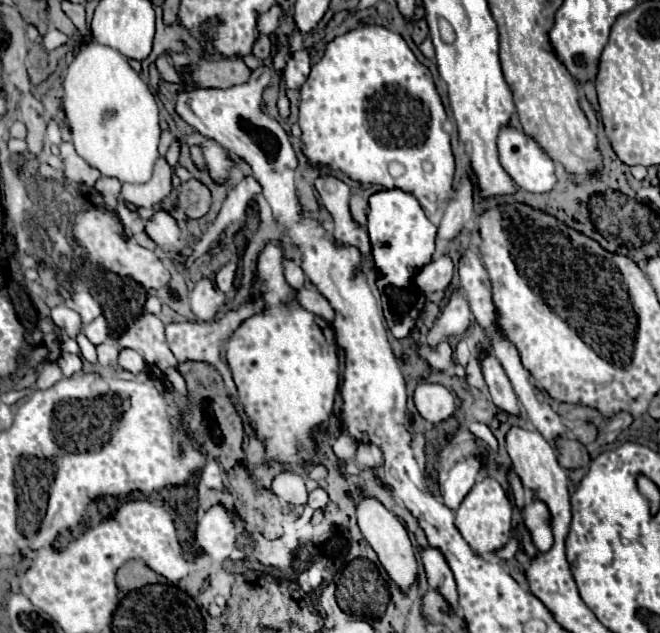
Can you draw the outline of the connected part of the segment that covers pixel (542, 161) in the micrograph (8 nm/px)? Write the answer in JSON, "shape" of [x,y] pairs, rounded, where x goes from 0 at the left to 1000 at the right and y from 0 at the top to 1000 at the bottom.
{"shape":[[[762,199],[756,212],[756,253],[780,291],[802,303],[832,303],[841,291],[841,256],[814,231],[814,224],[795,215],[777,199]]]}

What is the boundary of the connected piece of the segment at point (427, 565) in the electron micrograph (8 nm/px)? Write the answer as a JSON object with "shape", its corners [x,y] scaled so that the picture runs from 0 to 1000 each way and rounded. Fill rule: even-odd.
{"shape":[[[644,866],[641,869],[641,897],[647,907],[647,919],[653,929],[659,929],[683,957],[683,967],[692,970],[692,926],[686,904],[680,900],[674,878],[662,866]]]}

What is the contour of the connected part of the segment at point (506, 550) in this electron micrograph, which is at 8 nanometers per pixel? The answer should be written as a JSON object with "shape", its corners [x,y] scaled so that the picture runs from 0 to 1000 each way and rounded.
{"shape":[[[776,850],[759,869],[755,870],[755,880],[759,886],[768,886],[780,880],[786,869],[785,855]]]}

